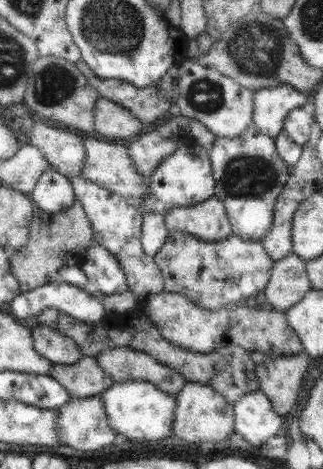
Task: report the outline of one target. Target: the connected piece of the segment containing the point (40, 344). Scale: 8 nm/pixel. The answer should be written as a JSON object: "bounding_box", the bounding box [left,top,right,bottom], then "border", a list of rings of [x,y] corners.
{"bounding_box":[31,325,82,365],"border":[[[39,325],[31,329],[31,335],[36,353],[53,364],[70,365],[76,363],[82,356],[76,342],[56,329]]]}

